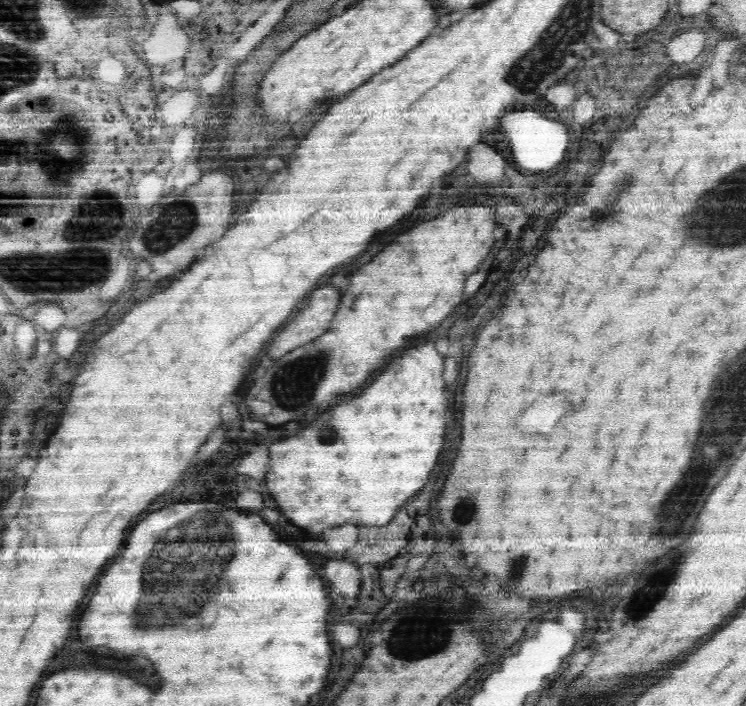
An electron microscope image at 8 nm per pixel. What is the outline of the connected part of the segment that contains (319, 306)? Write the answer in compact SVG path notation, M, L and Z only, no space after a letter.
M330 284L320 286L306 302L308 304L304 308L296 308L300 312L290 318L290 324L272 340L269 352L272 358L280 358L300 344L306 344L324 334L338 310L340 290Z

